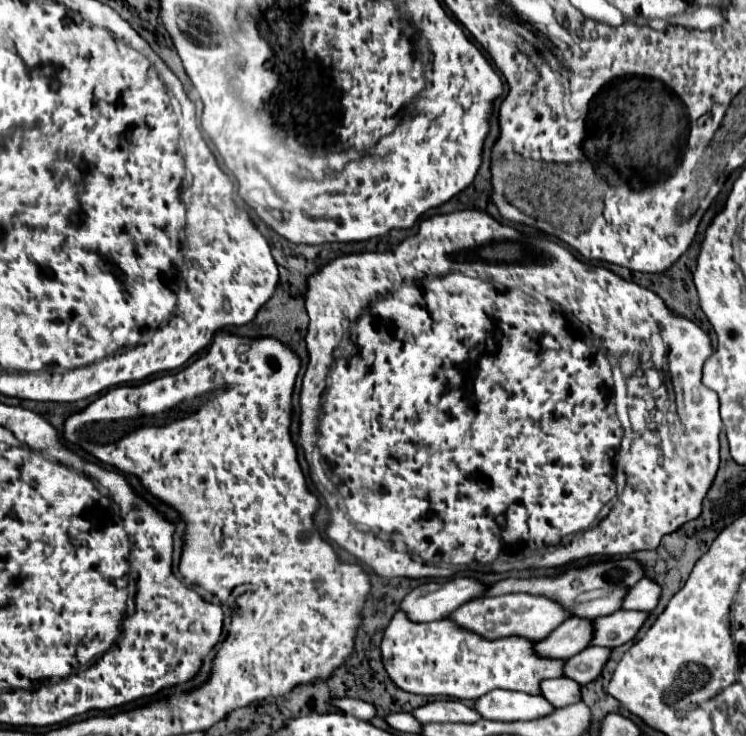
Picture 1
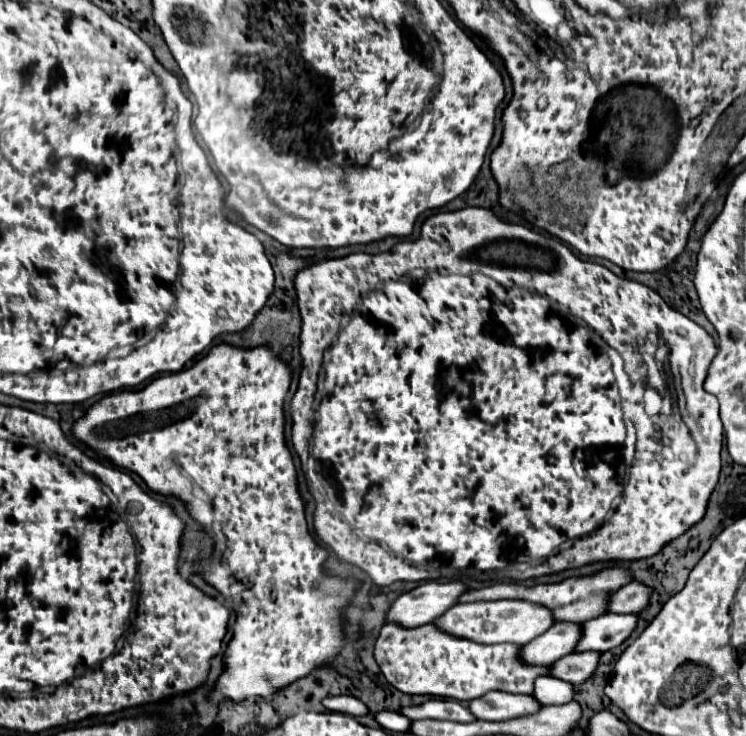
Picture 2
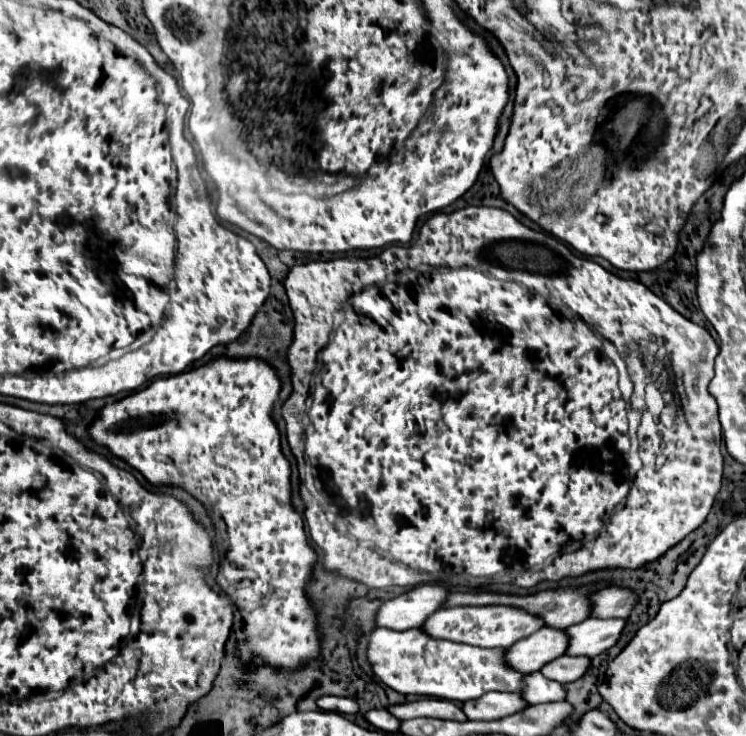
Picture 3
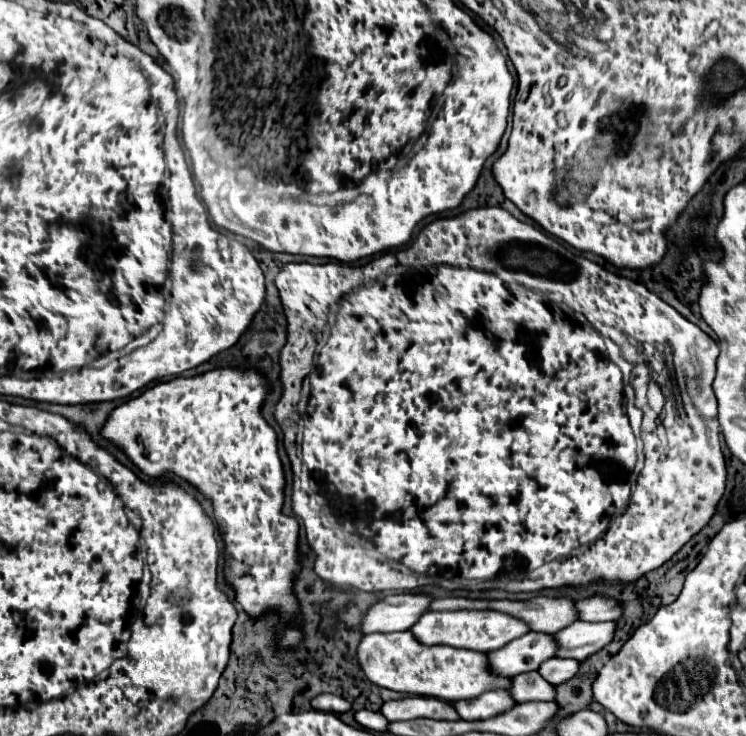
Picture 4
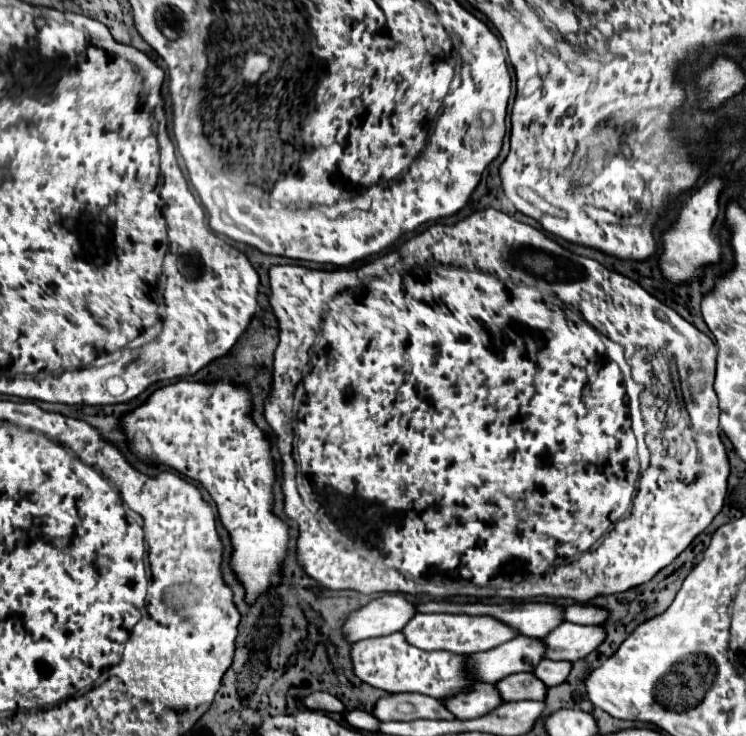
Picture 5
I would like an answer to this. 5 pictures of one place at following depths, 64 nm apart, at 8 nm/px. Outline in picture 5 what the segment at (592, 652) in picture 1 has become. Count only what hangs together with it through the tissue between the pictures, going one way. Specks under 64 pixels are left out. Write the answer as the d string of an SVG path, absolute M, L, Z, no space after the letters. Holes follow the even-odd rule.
M542 660L534 674L546 684L546 686L558 686L562 684L572 670L572 662L554 662L554 660Z

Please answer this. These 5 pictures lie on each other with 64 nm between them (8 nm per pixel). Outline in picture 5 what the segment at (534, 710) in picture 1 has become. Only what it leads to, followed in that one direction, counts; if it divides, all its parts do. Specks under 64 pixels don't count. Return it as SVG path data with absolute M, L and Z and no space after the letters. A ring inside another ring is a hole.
M480 682L474 686L472 692L460 694L456 698L448 698L444 700L444 704L456 718L472 720L478 716L486 716L488 712L492 712L492 708L498 708L500 704L504 704L504 700L496 692L496 686Z

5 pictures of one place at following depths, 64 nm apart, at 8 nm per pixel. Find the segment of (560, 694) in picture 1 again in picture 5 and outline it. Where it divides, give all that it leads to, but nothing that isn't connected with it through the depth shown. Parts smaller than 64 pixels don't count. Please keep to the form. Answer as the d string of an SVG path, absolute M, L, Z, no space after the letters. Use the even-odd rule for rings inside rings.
M522 672L522 674L510 674L504 680L496 684L500 690L500 696L506 702L512 700L546 700L548 688L542 680L536 680L534 674Z

